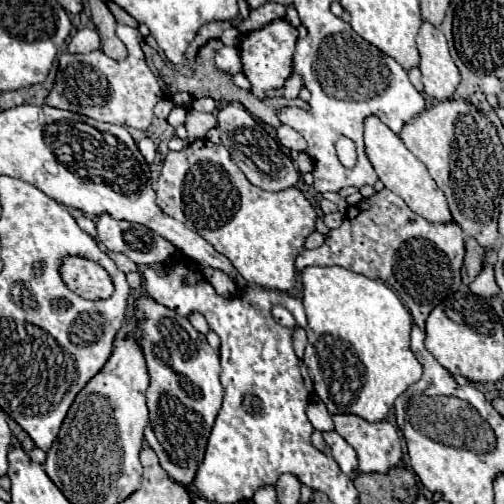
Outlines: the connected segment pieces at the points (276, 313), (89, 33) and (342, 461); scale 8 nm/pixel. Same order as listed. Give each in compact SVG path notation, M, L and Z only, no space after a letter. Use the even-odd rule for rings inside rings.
M273 306L273 308L271 308L271 316L275 318L275 322L279 322L279 324L285 326L285 328L293 328L293 326L295 326L295 318L293 318L291 312L285 310L283 306Z
M81 28L69 42L67 50L71 54L81 54L81 52L93 52L99 48L99 34L93 28Z
M329 430L329 432L323 432L323 438L325 442L329 444L331 452L333 452L333 458L337 460L339 468L351 476L355 470L357 470L357 456L355 456L355 450L335 432L335 430Z

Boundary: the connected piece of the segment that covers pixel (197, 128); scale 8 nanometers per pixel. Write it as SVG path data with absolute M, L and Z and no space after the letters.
M189 110L187 112L187 132L189 132L189 142L205 138L207 130L215 128L217 120L213 114L203 114L197 110Z

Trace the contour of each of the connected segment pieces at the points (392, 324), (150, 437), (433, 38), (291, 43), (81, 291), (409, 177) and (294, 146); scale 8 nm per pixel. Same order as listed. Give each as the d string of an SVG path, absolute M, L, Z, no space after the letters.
M307 266L301 272L303 304L307 312L307 348L303 362L309 368L317 396L327 404L329 414L357 414L367 422L381 422L393 402L421 378L421 364L409 348L413 320L395 292L383 280L371 280L341 266Z
M141 298L135 304L141 320L141 346L147 360L151 384L147 388L149 426L145 440L155 450L161 468L181 486L191 486L203 462L207 440L223 400L219 382L219 352L209 346L187 318L157 304L151 298Z
M423 22L417 46L421 54L419 70L423 74L425 94L435 100L449 100L461 82L461 74L449 54L443 32L433 24Z
M285 18L273 20L271 24L241 36L239 56L243 62L243 72L253 86L251 92L255 96L263 96L267 88L283 86L283 82L291 76L291 58L295 52L295 42L297 42L297 30Z
M65 256L61 260L59 274L69 290L79 294L81 298L101 300L113 294L113 282L107 270L93 260L81 256Z
M371 116L365 120L365 152L371 160L379 180L389 188L393 194L401 196L405 204L419 216L423 216L427 222L433 224L449 224L453 222L453 216L449 212L449 206L445 202L445 194L441 194L439 186L433 182L429 170L425 164L403 144L403 140L391 132L379 118Z
M281 124L281 126L277 126L277 128L275 128L275 132L277 132L277 138L279 138L279 142L281 142L283 146L287 146L289 150L303 152L303 150L307 148L307 142L305 142L305 138L303 138L299 132L295 132L291 126L285 126L285 124Z

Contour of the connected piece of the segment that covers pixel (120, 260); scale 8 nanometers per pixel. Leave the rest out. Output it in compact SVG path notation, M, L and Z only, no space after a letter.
M107 252L107 254L115 260L115 264L119 266L119 270L123 270L125 274L127 274L127 272L139 272L139 270L141 270L141 268L139 268L133 260L129 260L125 254L117 254L117 252Z

